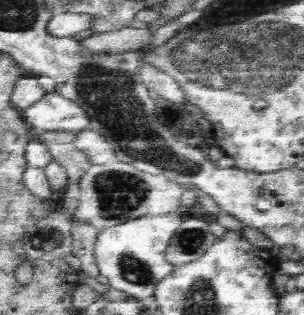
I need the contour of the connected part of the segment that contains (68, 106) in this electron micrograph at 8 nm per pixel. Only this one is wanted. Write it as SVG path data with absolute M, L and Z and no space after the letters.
M57 90L45 95L23 111L25 123L32 132L82 132L89 127L90 119L77 102L65 99Z

